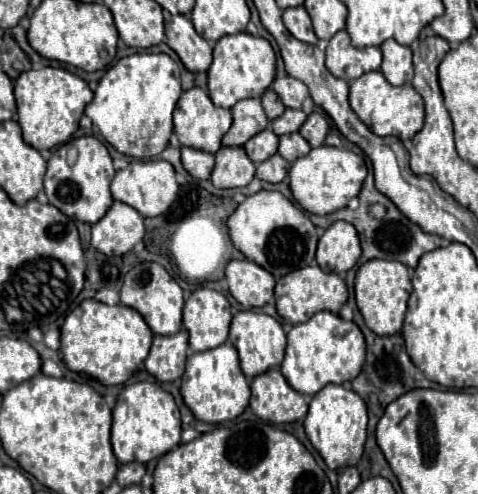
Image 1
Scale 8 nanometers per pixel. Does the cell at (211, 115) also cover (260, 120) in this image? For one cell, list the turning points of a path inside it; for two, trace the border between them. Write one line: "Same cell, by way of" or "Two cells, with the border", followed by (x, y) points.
Two cells, with the border (223, 146), (222, 139), (224, 138), (224, 135), (228, 132), (228, 129), (230, 129), (230, 127), (232, 126), (233, 117), (231, 109)

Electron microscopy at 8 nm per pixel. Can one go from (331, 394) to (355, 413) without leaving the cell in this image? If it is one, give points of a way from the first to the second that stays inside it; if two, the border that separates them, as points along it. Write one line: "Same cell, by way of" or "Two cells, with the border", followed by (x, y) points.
Same cell, by way of (331, 406), (352, 410)

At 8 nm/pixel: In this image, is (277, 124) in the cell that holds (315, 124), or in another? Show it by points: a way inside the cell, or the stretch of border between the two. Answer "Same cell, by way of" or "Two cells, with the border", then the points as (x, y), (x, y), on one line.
Two cells, with the border (299, 132), (300, 127), (302, 127), (302, 125), (306, 122), (308, 115)

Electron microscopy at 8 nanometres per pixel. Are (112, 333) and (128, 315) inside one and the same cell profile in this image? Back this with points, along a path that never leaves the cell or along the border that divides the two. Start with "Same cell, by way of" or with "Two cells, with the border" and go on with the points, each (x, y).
Same cell, by way of (120, 315)

